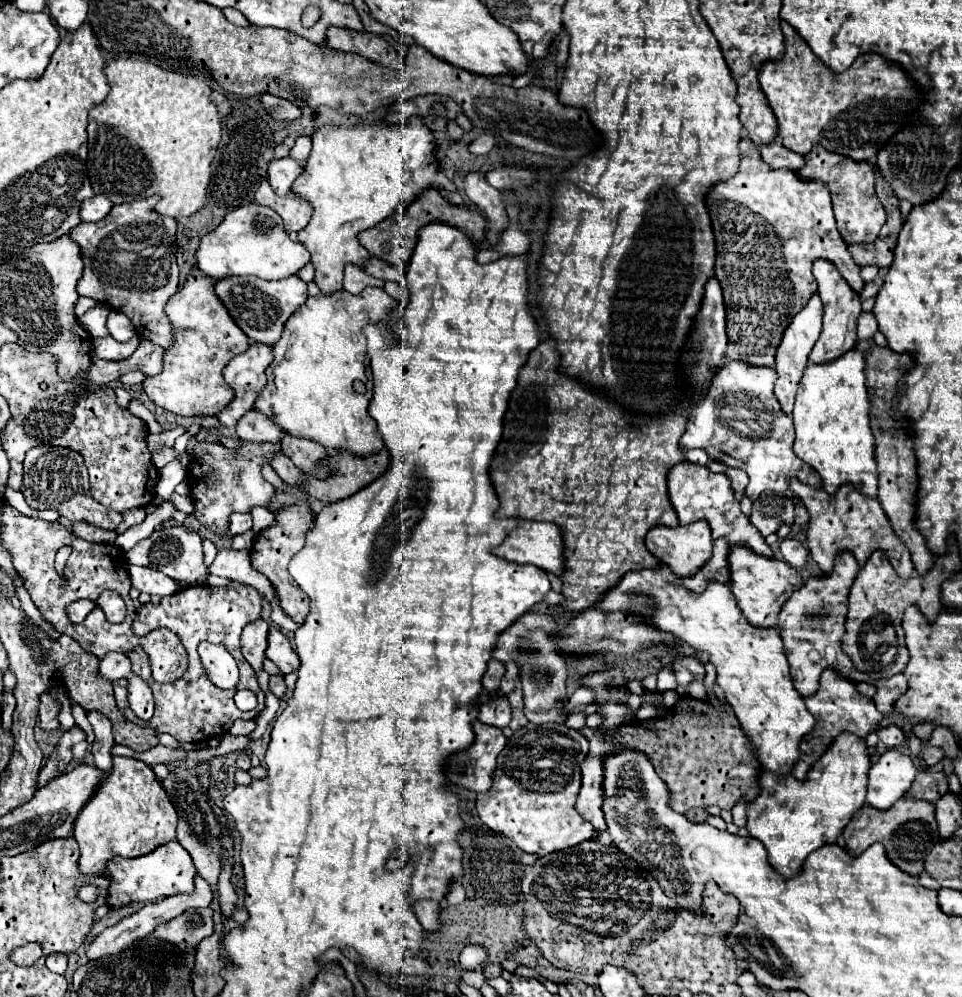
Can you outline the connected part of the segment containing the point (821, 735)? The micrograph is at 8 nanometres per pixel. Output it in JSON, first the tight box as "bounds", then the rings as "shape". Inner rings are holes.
{"bounds":[791,672,883,780],"shape":[[[823,672],[819,692],[815,696],[807,698],[805,704],[807,704],[807,710],[817,720],[817,724],[815,724],[815,730],[803,738],[799,764],[795,764],[795,772],[791,772],[797,780],[807,780],[807,772],[811,770],[811,766],[821,758],[823,752],[827,752],[827,748],[835,742],[835,738],[839,734],[851,732],[851,734],[865,740],[869,732],[879,730],[879,722],[883,720],[883,714],[877,712],[873,700],[861,696],[849,680],[837,678],[833,672]]]}

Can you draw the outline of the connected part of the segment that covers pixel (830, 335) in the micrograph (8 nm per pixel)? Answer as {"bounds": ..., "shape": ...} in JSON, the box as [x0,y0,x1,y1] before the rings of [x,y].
{"bounds":[809,260,861,364],"shape":[[[817,260],[813,264],[813,274],[815,274],[815,280],[819,284],[817,292],[819,292],[819,298],[823,302],[825,316],[823,316],[823,332],[821,332],[809,360],[813,364],[827,364],[827,362],[841,358],[843,354],[847,354],[849,350],[855,348],[855,344],[857,344],[857,318],[861,314],[861,300],[849,288],[849,284],[843,280],[839,270],[829,260]]]}

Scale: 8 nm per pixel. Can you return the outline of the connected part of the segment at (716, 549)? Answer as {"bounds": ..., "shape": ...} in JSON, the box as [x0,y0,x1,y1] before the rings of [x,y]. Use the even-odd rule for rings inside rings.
{"bounds":[677,538,729,594],"shape":[[[719,538],[713,542],[713,553],[709,564],[705,564],[705,568],[701,568],[695,576],[691,578],[681,578],[677,584],[701,594],[709,582],[723,582],[729,584],[729,542],[725,538]]]}

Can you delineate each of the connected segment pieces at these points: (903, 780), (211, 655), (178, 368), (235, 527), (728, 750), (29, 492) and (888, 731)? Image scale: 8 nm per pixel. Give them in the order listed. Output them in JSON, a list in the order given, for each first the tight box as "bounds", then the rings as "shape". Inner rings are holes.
[{"bounds":[867,750,917,810],"shape":[[[889,750],[871,766],[867,784],[867,804],[877,810],[891,808],[911,788],[917,768],[913,760],[897,750]]]},{"bounds":[197,642,239,690],"shape":[[[201,642],[197,652],[199,652],[201,664],[203,664],[205,674],[211,684],[215,684],[217,688],[223,688],[223,690],[237,686],[239,668],[223,644]]]},{"bounds":[143,266,249,416],"shape":[[[193,266],[183,288],[177,290],[177,294],[171,296],[171,300],[165,306],[165,314],[173,326],[173,346],[165,348],[163,372],[143,380],[143,390],[149,396],[149,400],[155,406],[161,406],[163,410],[169,410],[179,416],[215,416],[221,408],[225,408],[227,402],[231,402],[233,392],[229,384],[223,380],[221,372],[233,356],[249,348],[247,336],[243,336],[243,330],[231,320],[227,308],[215,296],[215,284],[217,284],[215,278],[205,276],[203,272],[199,272],[197,266]]]},{"bounds":[229,514,251,534],"shape":[[[231,514],[231,522],[229,522],[229,532],[235,534],[243,534],[251,530],[251,514]]]},{"bounds":[575,698,761,832],"shape":[[[693,698],[681,700],[659,720],[651,718],[645,722],[633,720],[629,724],[623,724],[617,734],[611,734],[609,730],[589,730],[587,726],[581,728],[581,734],[589,740],[589,752],[581,764],[583,784],[575,808],[587,822],[595,826],[595,830],[603,832],[607,828],[603,816],[605,756],[615,754],[623,748],[635,748],[651,760],[657,776],[667,784],[671,792],[669,808],[679,814],[685,814],[689,808],[709,804],[731,810],[739,800],[753,802],[759,796],[761,768],[755,760],[753,750],[747,746],[747,738],[743,738],[739,732],[731,710],[727,706],[715,710],[711,704],[701,704],[701,700],[695,700],[699,704],[691,702]]]},{"bounds":[21,446,121,530],"shape":[[[37,446],[25,454],[21,492],[33,510],[51,508],[61,512],[61,516],[69,518],[71,522],[83,520],[103,530],[115,530],[121,524],[121,514],[93,500],[85,476],[87,476],[87,468],[83,456],[77,454],[75,450],[59,448],[59,446]]]},{"bounds":[879,726,905,748],"shape":[[[887,726],[879,730],[879,740],[887,746],[887,748],[899,748],[905,744],[905,734],[899,726]]]}]

